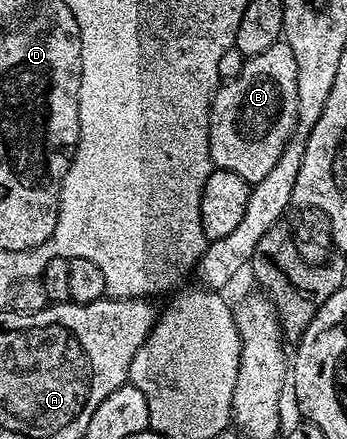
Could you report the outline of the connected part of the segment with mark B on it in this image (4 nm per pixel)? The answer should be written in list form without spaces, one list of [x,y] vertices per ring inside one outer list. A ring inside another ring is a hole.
[[[279,42],[275,46],[267,46],[267,50],[263,50],[263,54],[255,54],[254,56],[248,57],[245,65],[239,70],[239,74],[226,79],[224,83],[214,91],[213,100],[209,103],[209,153],[213,159],[213,166],[214,168],[231,170],[231,174],[239,174],[239,178],[243,178],[250,186],[263,182],[263,178],[267,178],[267,174],[271,174],[271,169],[275,166],[275,162],[279,162],[279,154],[283,154],[283,150],[287,146],[287,142],[290,136],[293,135],[293,130],[296,127],[297,71],[295,70],[295,54],[291,54],[291,46],[289,44]]]

